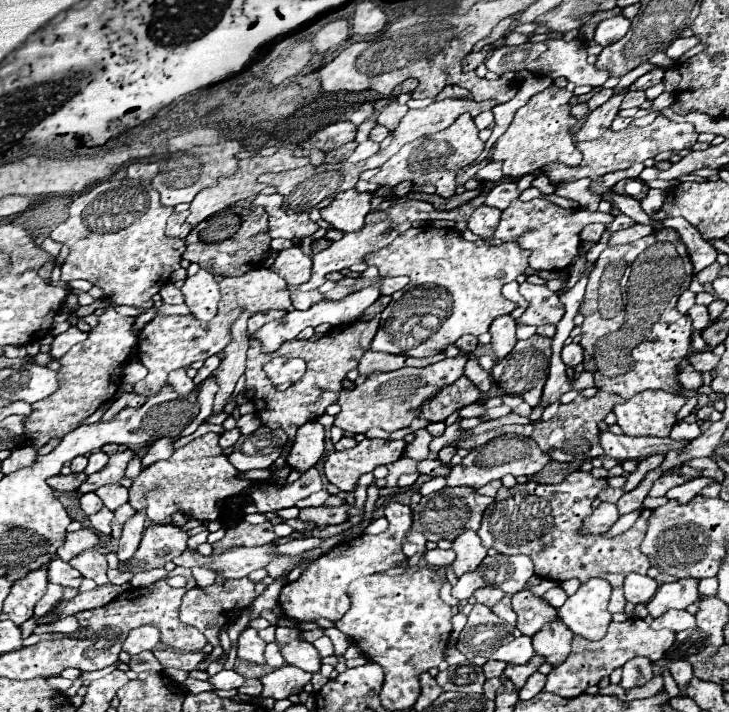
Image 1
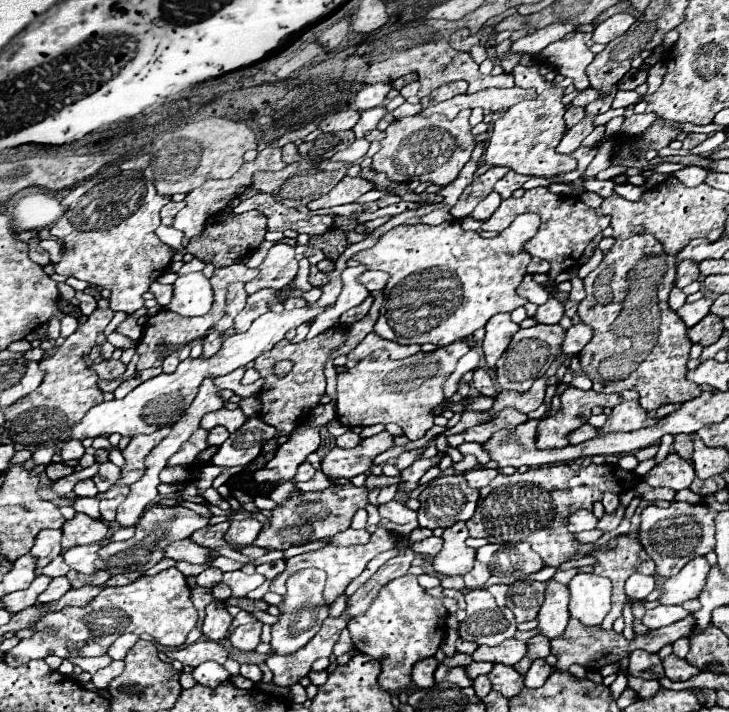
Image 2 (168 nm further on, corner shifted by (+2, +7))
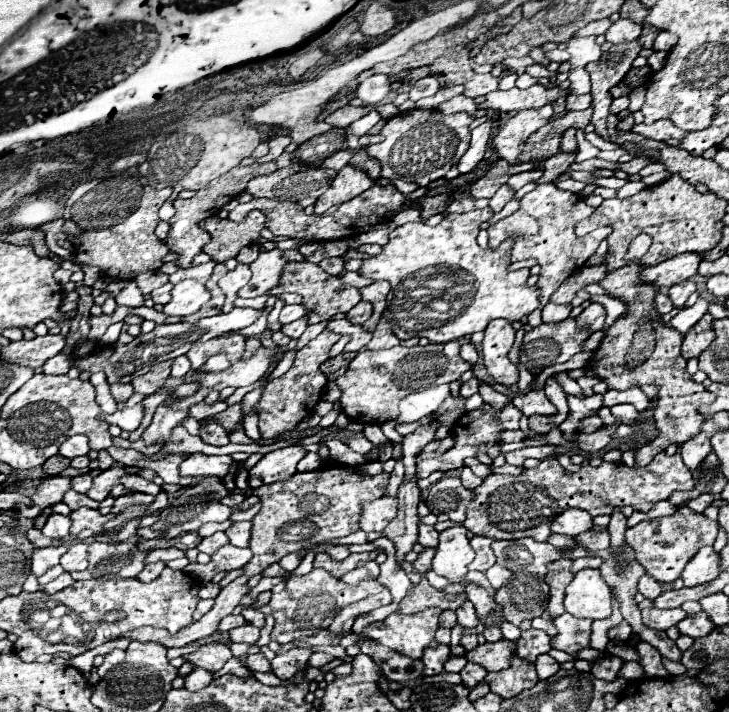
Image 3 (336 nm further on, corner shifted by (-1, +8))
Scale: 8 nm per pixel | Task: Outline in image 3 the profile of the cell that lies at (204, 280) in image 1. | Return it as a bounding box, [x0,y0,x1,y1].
[162,280,210,316]

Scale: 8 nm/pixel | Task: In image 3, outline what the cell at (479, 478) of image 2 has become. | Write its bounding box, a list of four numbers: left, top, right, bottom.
[460,468,482,490]

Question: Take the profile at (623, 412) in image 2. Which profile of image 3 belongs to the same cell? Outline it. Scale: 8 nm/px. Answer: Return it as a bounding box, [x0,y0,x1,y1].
[578,424,618,454]

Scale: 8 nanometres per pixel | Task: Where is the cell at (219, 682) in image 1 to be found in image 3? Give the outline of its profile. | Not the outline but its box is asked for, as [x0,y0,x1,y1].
[184,668,212,692]

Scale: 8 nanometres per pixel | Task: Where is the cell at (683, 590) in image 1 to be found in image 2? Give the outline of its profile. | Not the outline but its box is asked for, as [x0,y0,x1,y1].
[661,557,709,605]

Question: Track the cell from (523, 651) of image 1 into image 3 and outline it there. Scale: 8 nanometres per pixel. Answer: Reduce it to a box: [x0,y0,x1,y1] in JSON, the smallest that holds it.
[466,640,514,672]

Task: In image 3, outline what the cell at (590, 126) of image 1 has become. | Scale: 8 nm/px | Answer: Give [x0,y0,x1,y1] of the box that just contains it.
[536,152,576,184]

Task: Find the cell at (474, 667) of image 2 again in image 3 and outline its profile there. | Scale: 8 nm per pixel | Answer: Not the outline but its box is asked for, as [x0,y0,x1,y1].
[460,662,486,690]

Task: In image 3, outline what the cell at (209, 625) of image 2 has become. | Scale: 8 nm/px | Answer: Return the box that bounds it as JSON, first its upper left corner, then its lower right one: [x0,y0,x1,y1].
[218,614,246,632]

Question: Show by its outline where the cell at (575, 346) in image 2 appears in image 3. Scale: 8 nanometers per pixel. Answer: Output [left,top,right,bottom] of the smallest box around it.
[578,302,606,332]

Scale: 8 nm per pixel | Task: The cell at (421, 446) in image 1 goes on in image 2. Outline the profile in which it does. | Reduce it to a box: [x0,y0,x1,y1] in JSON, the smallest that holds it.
[337,341,469,441]

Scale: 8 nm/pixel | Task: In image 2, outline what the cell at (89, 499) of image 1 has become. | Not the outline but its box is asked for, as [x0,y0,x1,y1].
[75,479,97,497]

